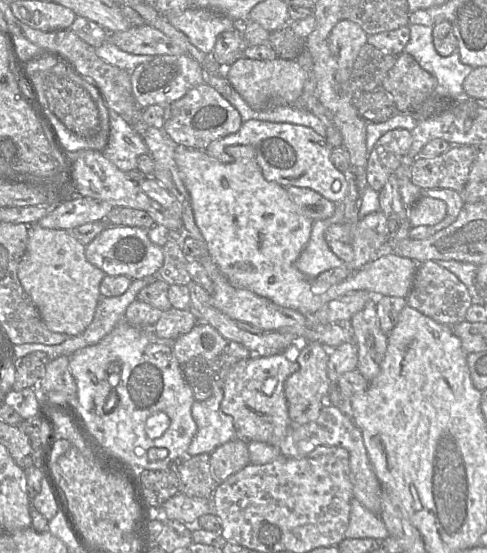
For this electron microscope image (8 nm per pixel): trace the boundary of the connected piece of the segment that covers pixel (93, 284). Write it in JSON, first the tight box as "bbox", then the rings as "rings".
{"bbox":[18,224,105,336],"rings":[[[27,224],[28,243],[18,267],[18,279],[39,311],[45,327],[55,333],[76,336],[82,334],[91,324],[101,297],[99,286],[105,273],[92,265],[85,256],[83,244],[72,236],[71,230],[43,228],[38,224]]]}

